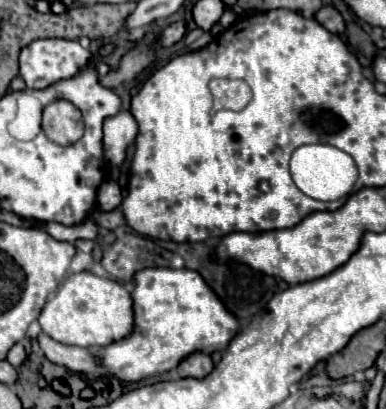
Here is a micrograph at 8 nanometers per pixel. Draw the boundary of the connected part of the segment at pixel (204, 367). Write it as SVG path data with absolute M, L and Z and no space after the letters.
M192 353L190 357L186 357L180 365L178 365L178 375L180 377L194 377L194 379L204 379L204 375L208 375L214 369L214 363L210 359L210 355L204 353Z

